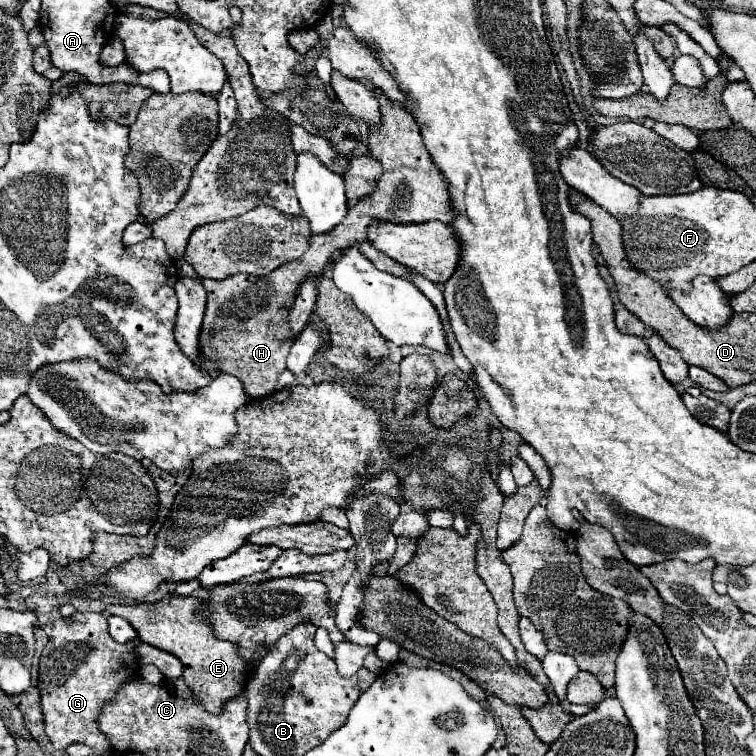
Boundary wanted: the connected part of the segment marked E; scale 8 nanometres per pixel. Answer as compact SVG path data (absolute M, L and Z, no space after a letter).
M165 596L159 602L141 602L141 604L119 604L107 606L105 614L125 618L139 634L139 640L159 650L171 652L183 664L183 680L191 686L195 698L205 706L207 712L219 714L223 704L245 690L245 680L253 670L251 664L237 656L237 648L227 640L217 640L211 634L211 628L195 616L199 608L199 598L195 596Z

